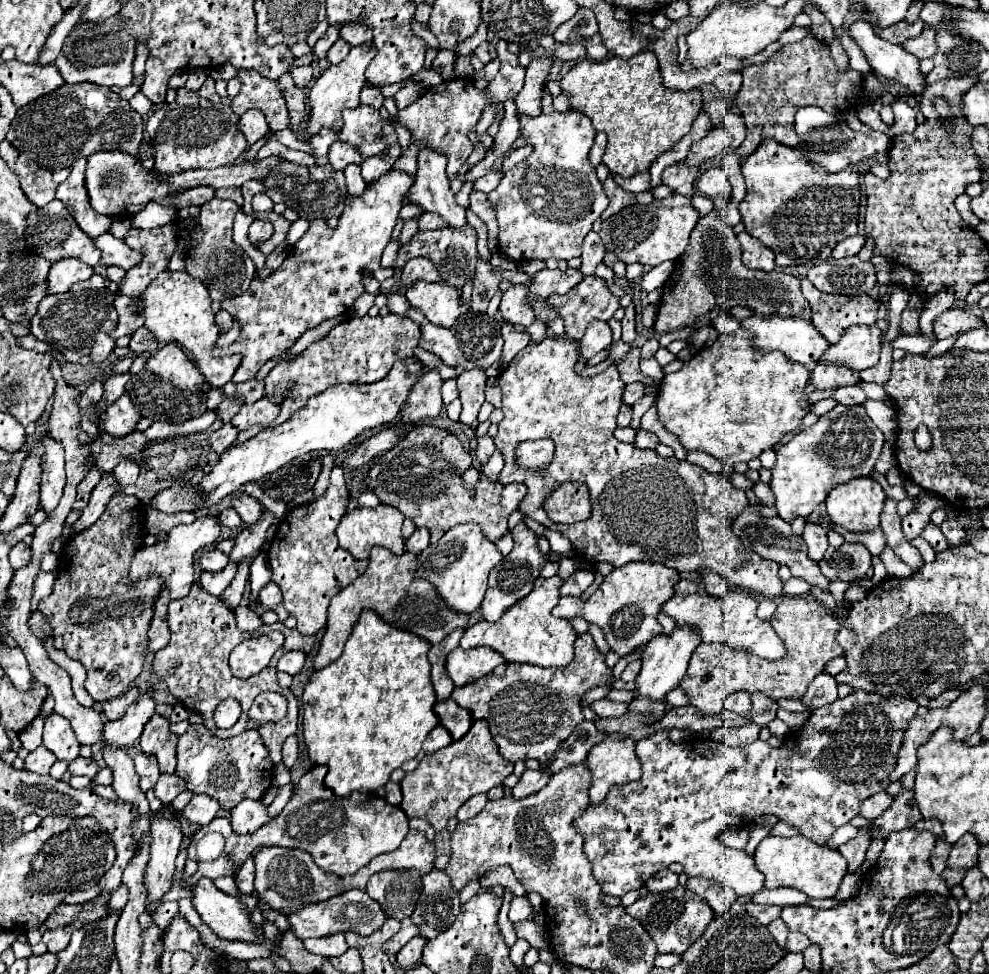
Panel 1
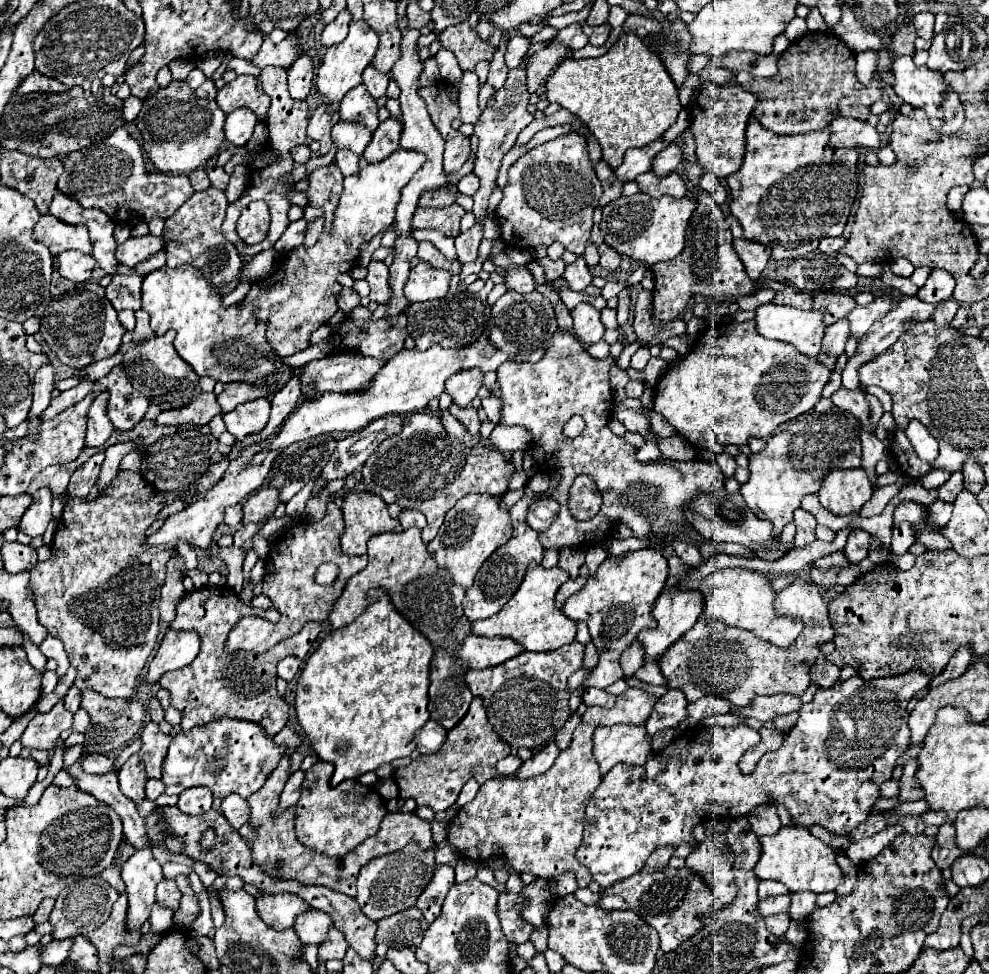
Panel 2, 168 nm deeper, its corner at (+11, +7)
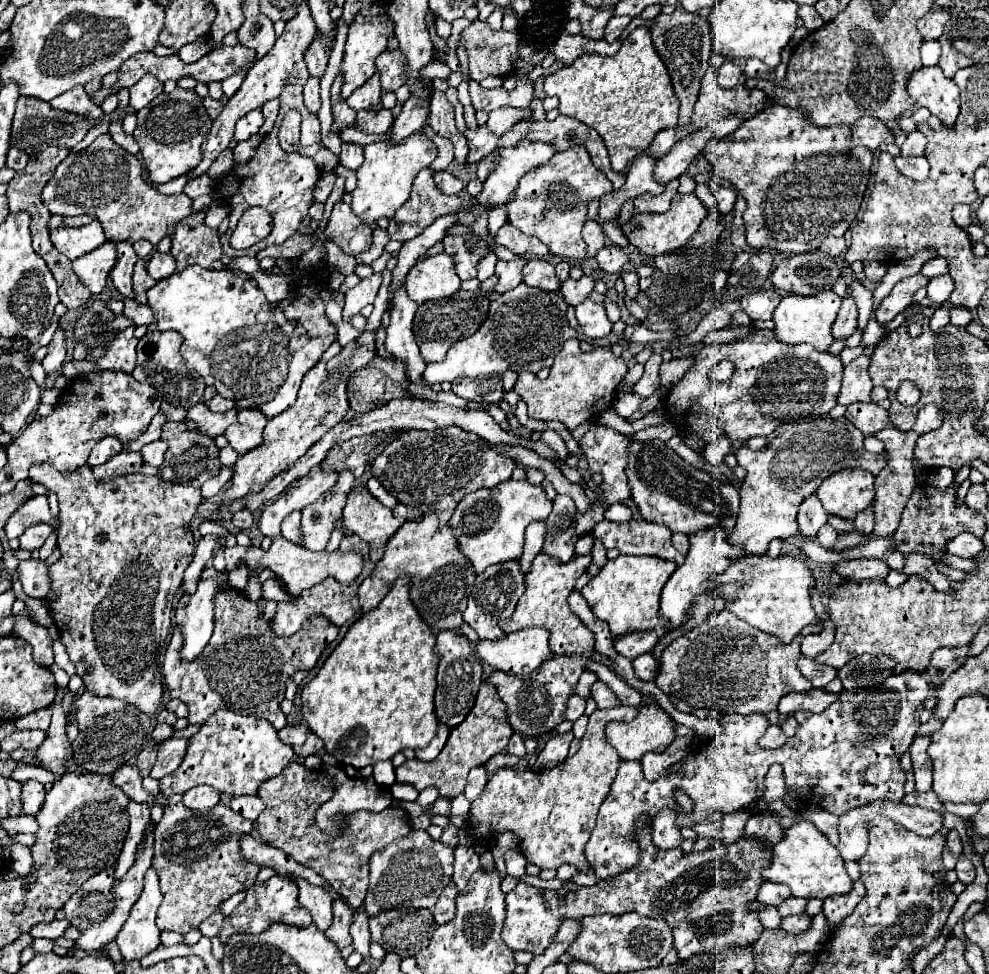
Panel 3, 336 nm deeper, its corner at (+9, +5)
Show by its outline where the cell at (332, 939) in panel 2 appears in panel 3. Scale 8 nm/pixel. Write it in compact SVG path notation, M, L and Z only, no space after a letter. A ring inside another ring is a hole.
M333 901L333 923L325 931L327 939L331 939L339 949L351 945L351 935L349 935L349 907L345 901Z

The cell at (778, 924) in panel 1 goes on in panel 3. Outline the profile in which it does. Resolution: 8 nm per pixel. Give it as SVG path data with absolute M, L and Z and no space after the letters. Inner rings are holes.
M801 913L801 915L789 915L789 917L783 917L779 929L797 935L797 933L805 931L809 925L811 925L811 917L805 915L805 913Z

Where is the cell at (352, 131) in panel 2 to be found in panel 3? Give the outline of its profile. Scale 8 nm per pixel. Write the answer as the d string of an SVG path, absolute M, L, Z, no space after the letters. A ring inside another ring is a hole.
M381 109L379 113L361 111L361 113L357 113L355 127L357 127L359 131L365 131L365 133L383 135L383 133L389 131L391 123L393 123L393 117L391 117L391 111L389 111L389 109Z

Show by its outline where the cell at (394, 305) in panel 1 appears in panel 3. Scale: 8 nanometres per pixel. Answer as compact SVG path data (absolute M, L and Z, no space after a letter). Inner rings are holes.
M371 275L369 279L361 279L357 287L349 289L345 293L345 309L343 309L343 321L349 321L353 315L357 315L365 305L373 303L377 297L381 285L381 275Z

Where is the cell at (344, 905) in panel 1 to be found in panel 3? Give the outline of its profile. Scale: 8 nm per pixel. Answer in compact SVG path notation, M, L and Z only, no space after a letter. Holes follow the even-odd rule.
M273 875L267 883L253 885L247 891L247 897L225 919L223 929L219 933L219 939L221 939L221 943L225 943L231 933L261 933L263 927L267 927L273 921L279 921L279 923L285 923L285 925L297 925L297 927L303 927L303 925L311 923L309 913L305 909L301 909L299 903L297 903L297 883L289 877Z

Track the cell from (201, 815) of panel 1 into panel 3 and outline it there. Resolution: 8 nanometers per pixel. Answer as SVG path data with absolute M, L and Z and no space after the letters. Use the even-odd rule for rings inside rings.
M209 785L193 787L183 795L183 805L191 811L209 811L219 803L219 791L213 791Z

